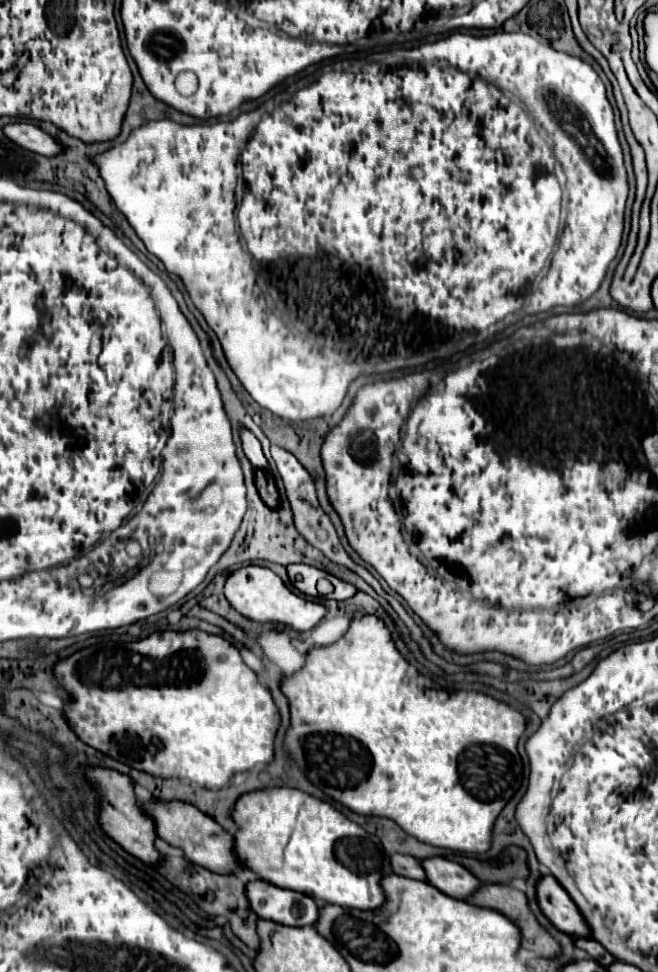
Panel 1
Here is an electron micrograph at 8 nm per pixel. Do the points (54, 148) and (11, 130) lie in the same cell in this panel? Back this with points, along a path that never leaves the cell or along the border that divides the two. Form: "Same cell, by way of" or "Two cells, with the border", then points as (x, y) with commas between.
Same cell, by way of (37, 145)

